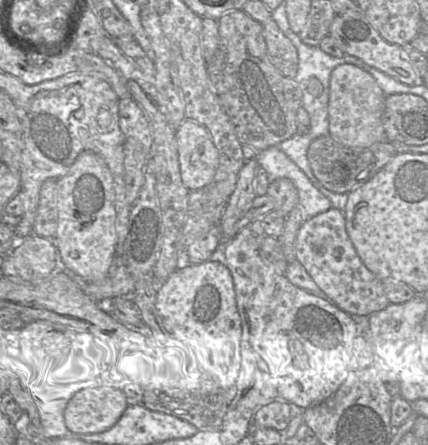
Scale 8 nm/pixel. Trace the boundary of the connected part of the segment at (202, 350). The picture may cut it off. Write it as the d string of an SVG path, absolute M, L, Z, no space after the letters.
M219 260L178 268L159 287L155 309L167 334L179 340L195 355L200 371L208 375L220 389L234 386L241 363L241 318L237 308L235 288L229 269Z

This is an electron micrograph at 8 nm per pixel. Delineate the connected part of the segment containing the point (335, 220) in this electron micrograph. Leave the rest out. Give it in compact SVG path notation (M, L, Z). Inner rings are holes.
M331 208L302 223L296 238L296 261L298 261L337 308L352 316L369 317L385 309L389 300L380 281L362 262L347 233L343 212Z

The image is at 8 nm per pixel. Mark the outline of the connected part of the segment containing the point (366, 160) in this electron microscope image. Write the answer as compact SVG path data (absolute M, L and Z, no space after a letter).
M329 135L314 139L307 150L307 158L315 177L328 190L343 194L348 194L366 183L396 155L395 148L387 141L364 149L354 149L338 143Z

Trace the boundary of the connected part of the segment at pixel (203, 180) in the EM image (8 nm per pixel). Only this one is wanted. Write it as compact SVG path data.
M185 119L175 131L180 173L190 191L209 185L219 165L219 154L211 134L201 124Z

